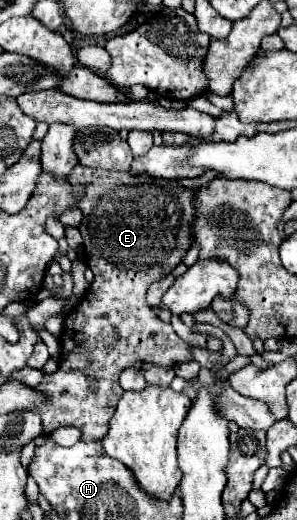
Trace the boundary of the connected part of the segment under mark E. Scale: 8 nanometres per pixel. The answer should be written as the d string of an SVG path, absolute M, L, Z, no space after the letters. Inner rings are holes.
M77 165L69 175L73 175L71 183L73 183L77 189L79 189L81 185L85 187L85 191L81 191L81 195L77 195L77 197L79 197L79 209L83 211L83 223L81 223L79 231L81 231L81 235L83 235L83 243L85 243L85 251L87 251L87 265L89 265L89 269L93 271L95 279L93 279L89 291L87 291L89 295L85 293L83 299L81 299L81 303L79 303L77 307L73 307L73 309L69 311L67 319L65 319L63 335L61 335L61 339L59 339L59 341L61 341L61 347L63 347L61 361L59 361L59 369L57 369L55 373L51 373L51 375L45 375L43 381L37 385L37 391L49 395L49 401L39 409L39 415L41 415L41 419L43 419L43 429L45 429L45 433L51 433L53 429L57 429L57 427L61 427L61 425L75 425L75 427L81 429L83 441L91 441L91 439L101 439L101 437L105 437L105 431L109 429L109 419L111 419L111 415L115 413L117 401L119 401L121 395L123 395L123 389L121 389L121 385L119 385L119 373L121 373L125 367L131 367L137 359L141 359L143 363L155 363L155 365L161 365L161 367L173 367L173 365L177 365L177 363L191 363L191 361L193 361L193 347L187 345L183 339L177 337L177 333L173 331L171 323L165 323L165 321L161 321L161 319L155 315L153 307L149 307L149 303L147 303L145 297L147 297L149 285L155 283L155 281L159 281L159 279L163 279L165 275L169 275L169 273L183 261L187 249L193 245L191 223L193 223L193 213L197 213L197 209L195 209L195 189L183 187L183 185L179 185L177 181L157 179L157 177L153 177L153 175L147 175L147 173L133 175L133 173L117 173L117 171L91 169L91 167L81 167L81 165ZM91 377L95 377L95 379L99 381L95 391L89 391L89 379L91 379Z

